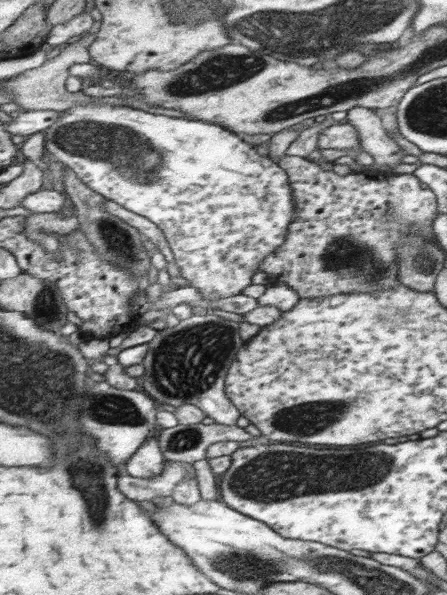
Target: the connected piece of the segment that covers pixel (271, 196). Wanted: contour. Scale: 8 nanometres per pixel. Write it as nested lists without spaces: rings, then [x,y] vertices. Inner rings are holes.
[[[109,103],[80,105],[63,111],[56,124],[46,132],[45,151],[47,155],[57,157],[69,169],[75,170],[86,184],[89,184],[106,199],[118,202],[118,204],[150,218],[154,226],[157,226],[166,235],[165,239],[172,248],[176,266],[179,266],[181,276],[188,280],[186,287],[196,288],[203,299],[210,299],[211,302],[219,298],[234,296],[234,292],[240,292],[246,286],[250,286],[252,276],[258,268],[258,262],[270,255],[284,242],[288,225],[294,221],[295,208],[287,171],[278,162],[256,152],[255,148],[241,140],[239,135],[217,124],[182,118],[182,116],[180,118],[160,116],[160,114],[153,114],[146,110]]]

